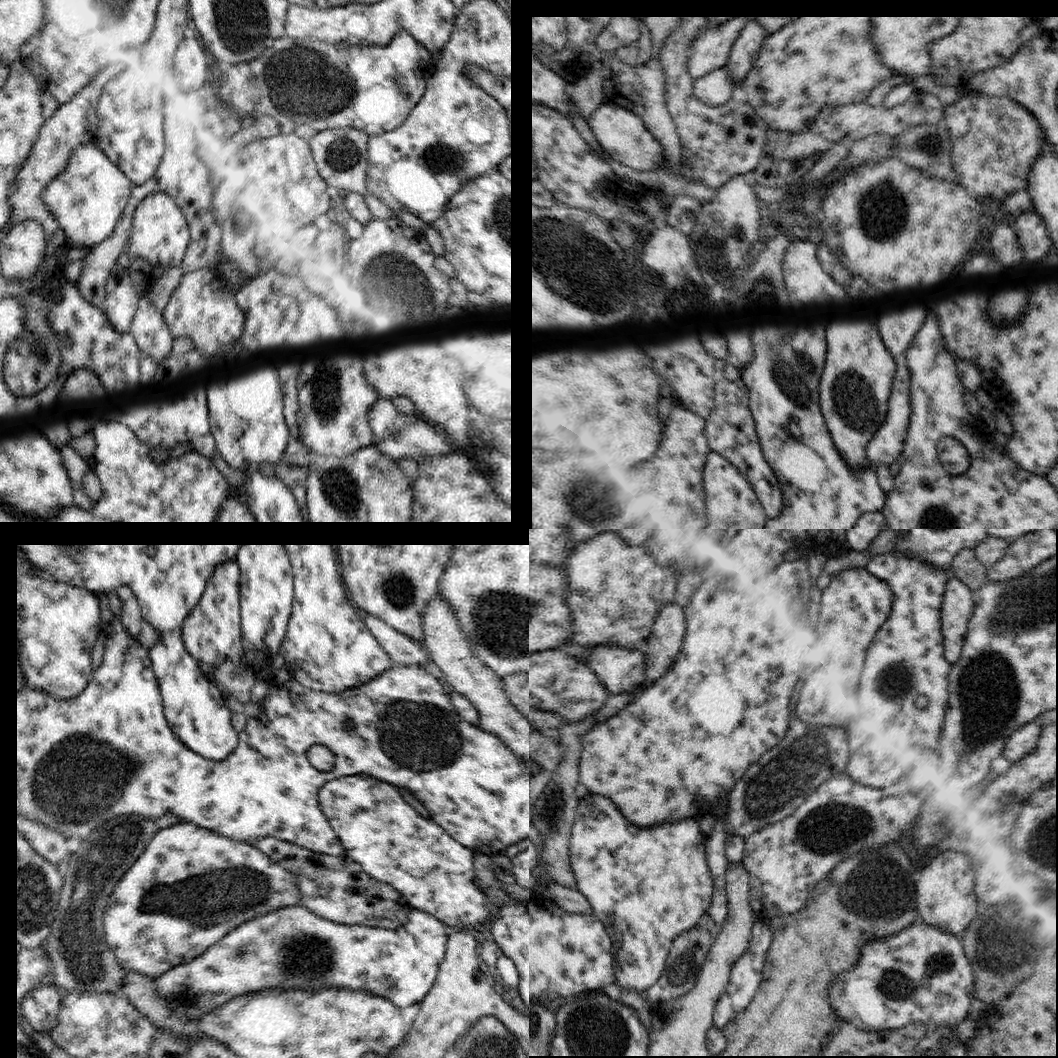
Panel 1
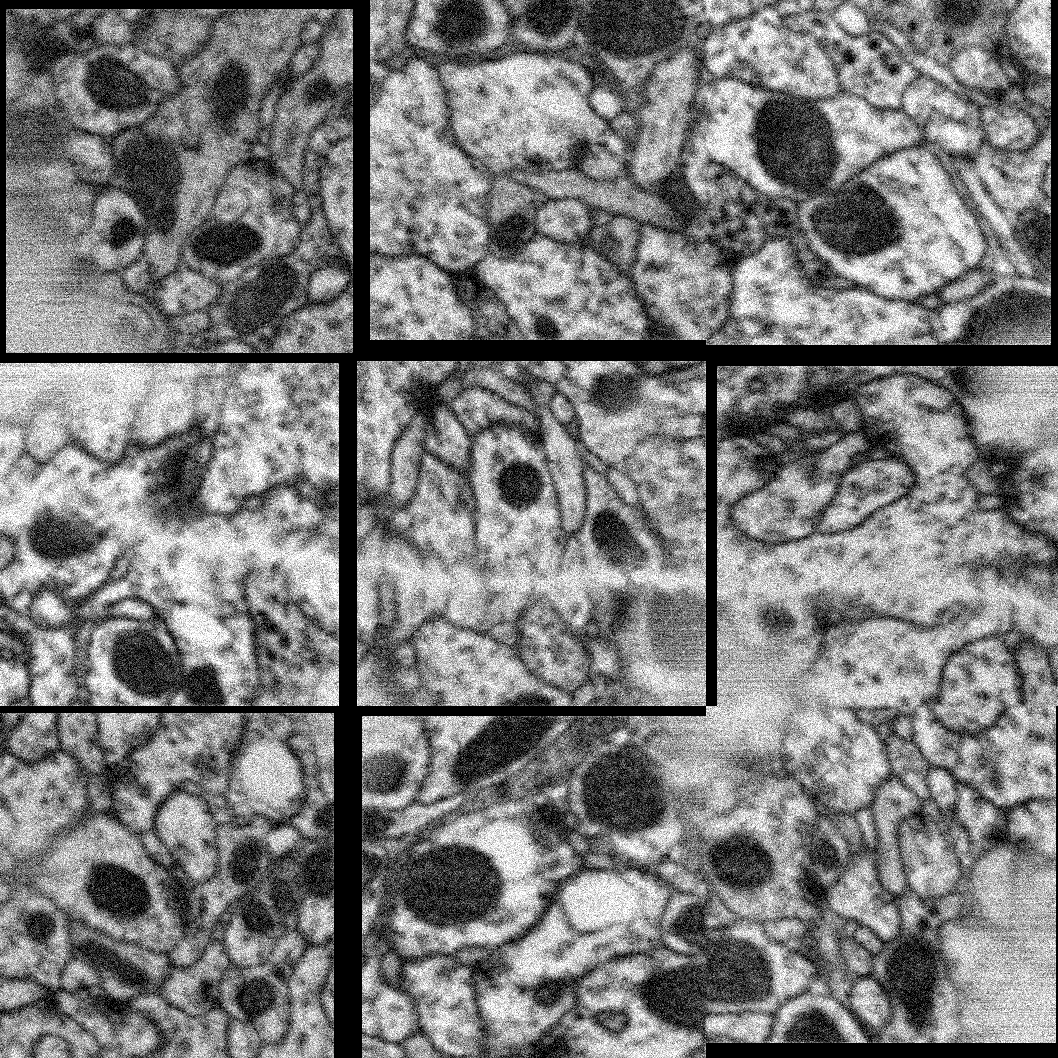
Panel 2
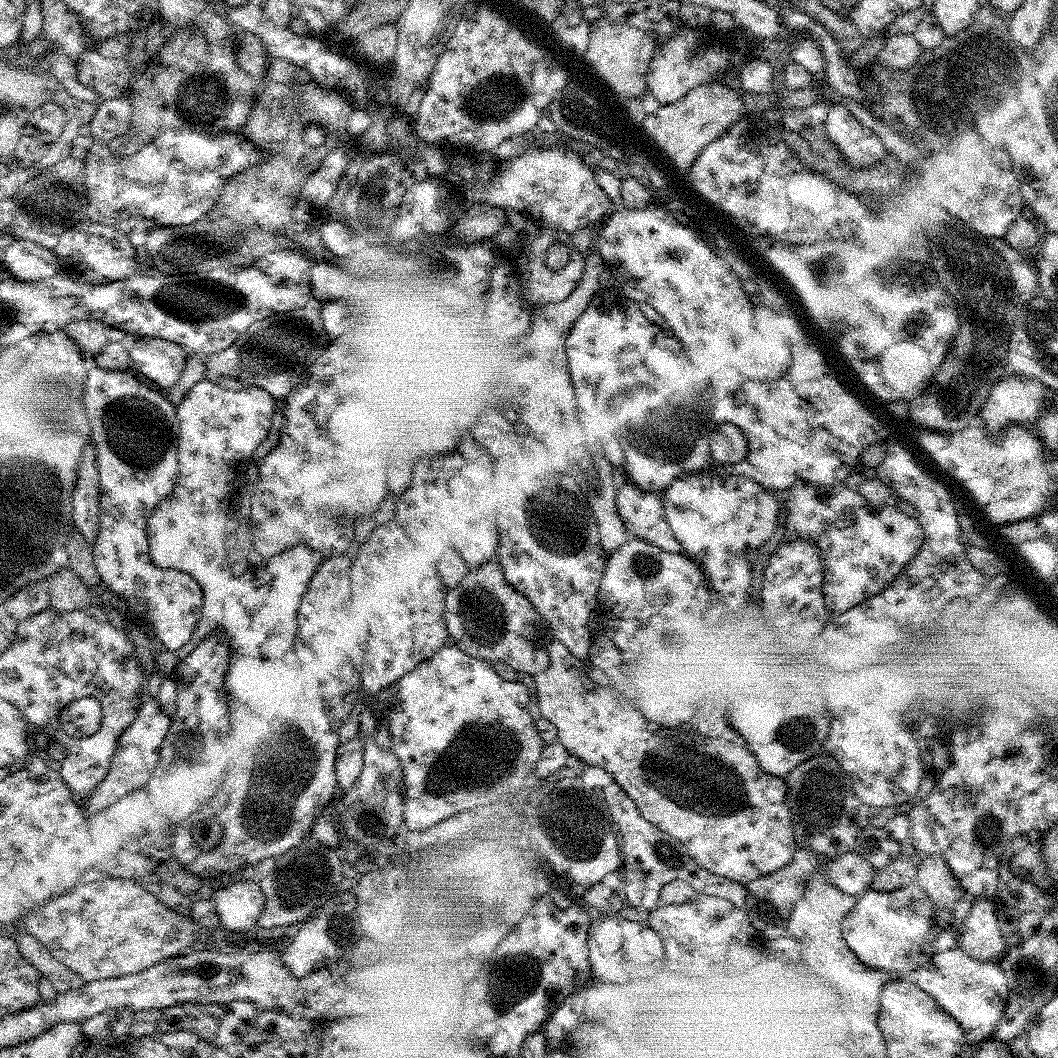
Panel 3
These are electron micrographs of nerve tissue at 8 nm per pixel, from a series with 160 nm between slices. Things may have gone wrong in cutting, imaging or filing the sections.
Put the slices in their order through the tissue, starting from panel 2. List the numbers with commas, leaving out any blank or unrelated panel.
2, 1, 3

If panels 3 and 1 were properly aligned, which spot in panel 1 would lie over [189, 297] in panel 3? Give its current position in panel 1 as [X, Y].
[858, 837]

